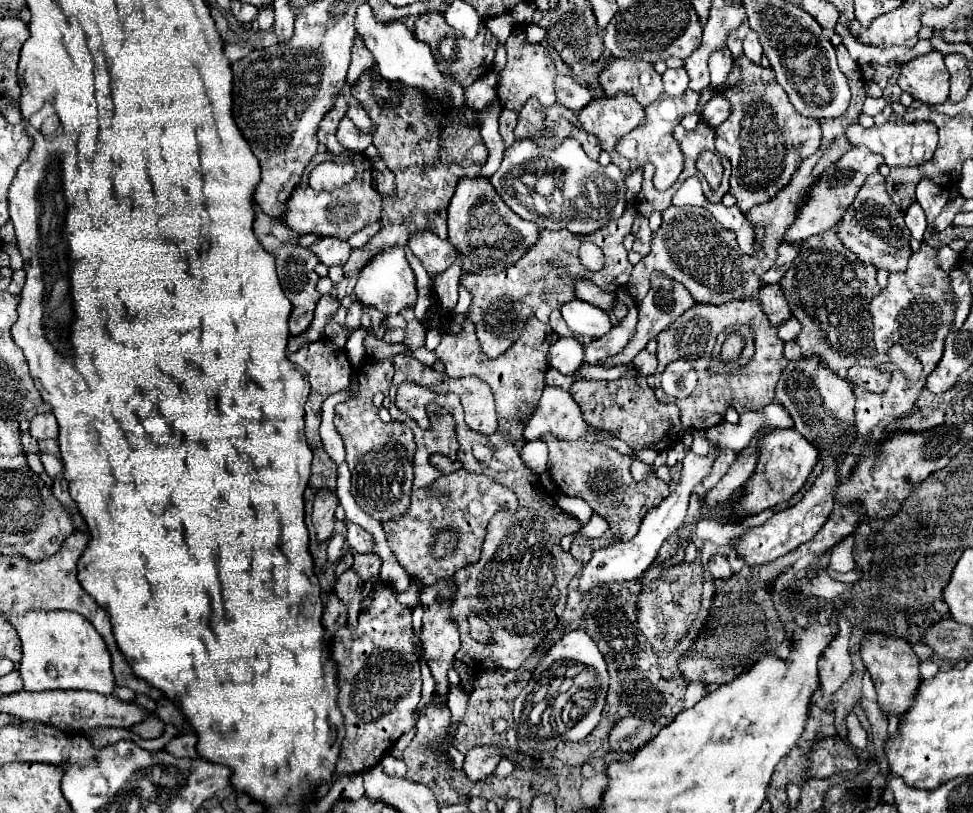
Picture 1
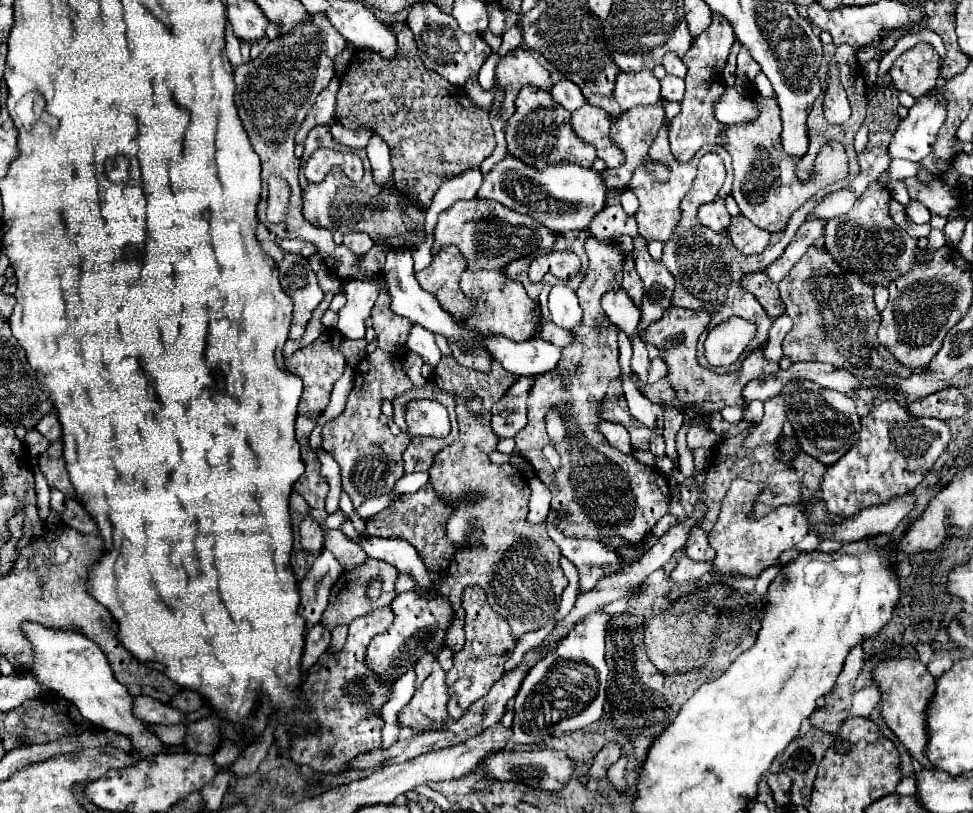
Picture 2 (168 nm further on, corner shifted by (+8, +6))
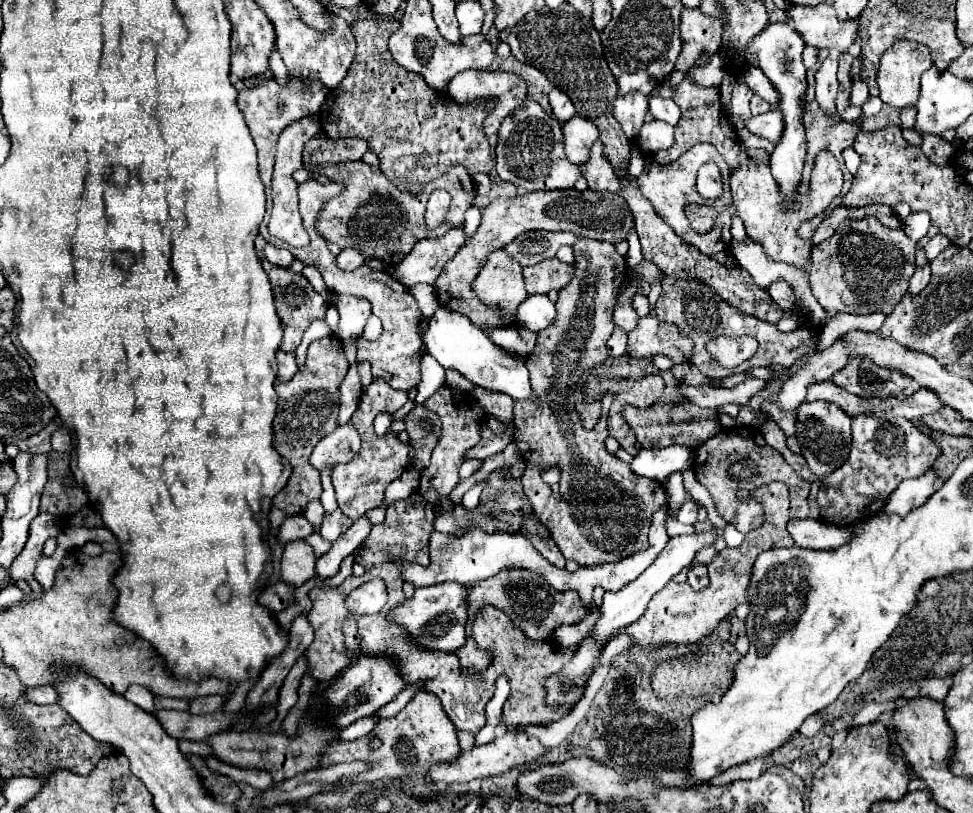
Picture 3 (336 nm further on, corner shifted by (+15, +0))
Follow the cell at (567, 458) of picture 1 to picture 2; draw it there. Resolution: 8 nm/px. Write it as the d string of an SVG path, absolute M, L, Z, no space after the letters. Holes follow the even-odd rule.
M587 237L585 239L585 251L589 257L589 267L585 273L583 283L577 289L577 297L583 309L583 321L571 329L575 333L575 345L563 349L563 361L559 361L557 369L553 369L551 373L543 373L539 377L535 377L535 385L529 393L529 401L527 401L527 425L515 435L515 443L517 449L523 457L527 457L531 461L531 465L537 471L537 477L549 487L549 491L553 493L553 501L551 505L557 511L565 511L567 519L559 521L559 529L567 535L567 537L587 537L587 539L597 539L597 537L609 537L609 535L619 535L627 541L641 541L649 529L667 513L667 505L671 501L671 493L669 493L669 485L667 479L655 469L655 467L647 467L641 465L635 457L621 453L619 449L611 447L605 437L601 437L601 433L595 429L595 425L599 425L599 401L605 397L607 393L607 383L611 379L619 377L619 363L617 363L617 327L607 319L607 315L603 313L601 305L599 305L599 297L603 297L603 293L619 289L621 287L621 265L625 261L625 253L621 251L619 245L611 243L611 245L603 245L601 241L597 241L595 237ZM551 405L559 405L559 411L565 415L565 425L569 429L567 437L563 443L555 445L557 453L561 455L561 467L557 471L551 469L549 461L543 455L543 447L549 443L547 431L545 431L545 413Z

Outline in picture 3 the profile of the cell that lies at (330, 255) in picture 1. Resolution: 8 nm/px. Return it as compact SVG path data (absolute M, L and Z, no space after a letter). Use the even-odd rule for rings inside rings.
M266 245L264 251L262 251L262 257L268 259L272 265L278 265L278 267L290 267L290 263L294 261L290 251L274 247L274 245Z

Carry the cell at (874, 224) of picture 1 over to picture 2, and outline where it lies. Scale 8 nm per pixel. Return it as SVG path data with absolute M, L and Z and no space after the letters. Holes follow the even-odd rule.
M879 181L869 183L863 195L855 201L853 209L847 213L841 225L837 225L837 217L827 221L825 225L825 247L833 255L833 259L843 269L853 269L867 281L869 285L883 285L887 287L895 277L907 273L911 261L917 253L917 239L909 237L889 215L891 193Z

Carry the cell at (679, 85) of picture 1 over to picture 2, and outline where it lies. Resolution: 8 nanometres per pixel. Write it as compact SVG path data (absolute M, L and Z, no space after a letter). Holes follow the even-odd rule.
M665 75L661 79L661 95L667 101L681 101L683 99L683 89L685 89L685 83L683 83L681 77Z

